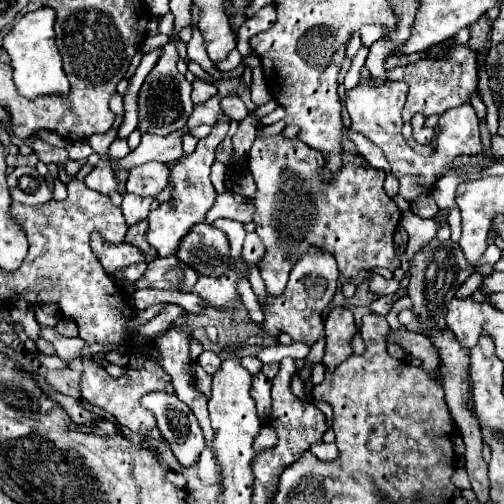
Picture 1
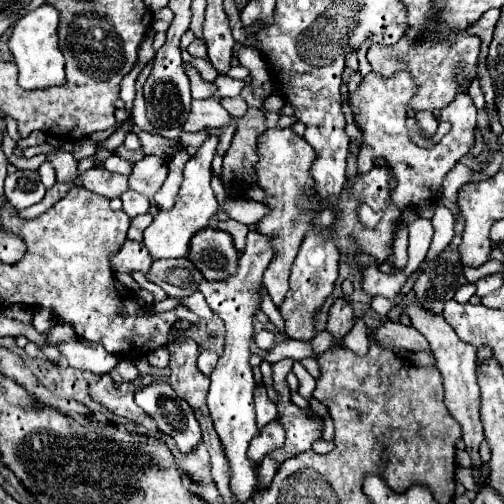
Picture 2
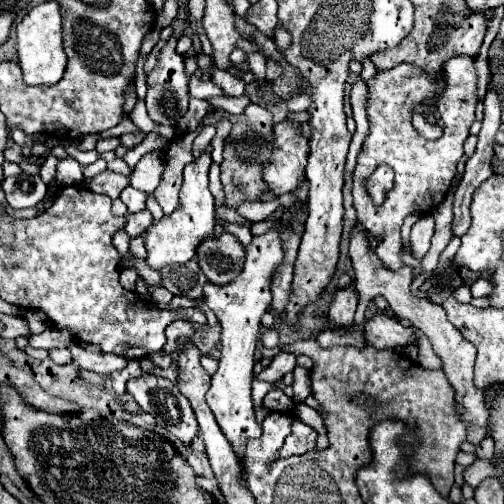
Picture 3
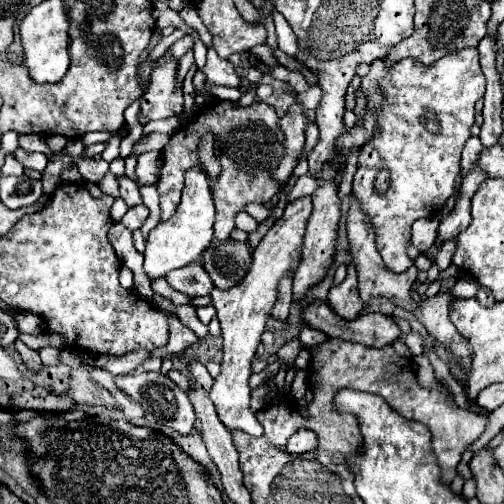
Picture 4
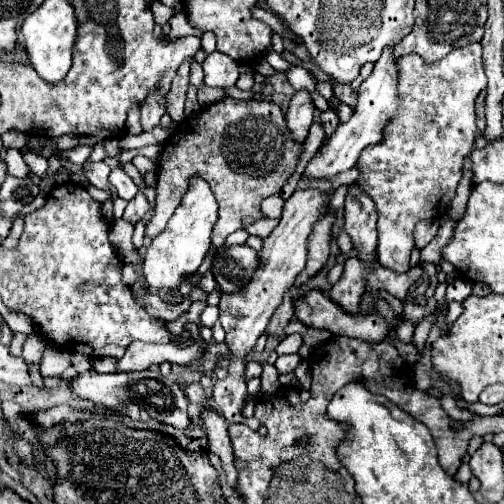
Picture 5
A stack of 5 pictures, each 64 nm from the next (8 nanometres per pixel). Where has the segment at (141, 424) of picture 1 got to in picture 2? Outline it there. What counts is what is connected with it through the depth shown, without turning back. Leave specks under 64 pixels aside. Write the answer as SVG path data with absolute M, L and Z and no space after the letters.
M104 374L104 376L100 376L98 382L94 382L90 386L90 394L92 394L94 400L98 400L100 404L104 404L110 412L114 412L118 416L124 416L128 420L142 422L142 418L146 414L144 414L142 408L136 406L136 402L134 402L134 390L138 386L146 386L146 384L150 384L154 380L156 380L154 376L140 376L134 382L124 382L120 386L114 386L112 378L108 374Z

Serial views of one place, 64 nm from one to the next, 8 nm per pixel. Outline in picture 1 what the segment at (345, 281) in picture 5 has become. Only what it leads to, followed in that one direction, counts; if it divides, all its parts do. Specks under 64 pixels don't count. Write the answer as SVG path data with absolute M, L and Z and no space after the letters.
M332 308L326 322L326 354L322 364L328 368L336 368L344 358L352 354L350 338L356 332L354 316L348 308Z

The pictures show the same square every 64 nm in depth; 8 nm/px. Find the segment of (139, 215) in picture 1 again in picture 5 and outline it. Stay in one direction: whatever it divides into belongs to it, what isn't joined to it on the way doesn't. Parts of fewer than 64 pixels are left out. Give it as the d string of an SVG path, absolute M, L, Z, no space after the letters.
M114 168L110 172L110 184L116 188L118 196L124 200L132 200L132 196L136 196L138 192L138 186L132 182L132 178L122 168Z

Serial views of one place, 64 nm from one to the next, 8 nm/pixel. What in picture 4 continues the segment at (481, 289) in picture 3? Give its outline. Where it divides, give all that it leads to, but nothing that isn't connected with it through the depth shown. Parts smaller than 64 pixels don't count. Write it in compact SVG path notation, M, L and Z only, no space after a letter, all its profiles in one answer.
M458 280L454 288L450 290L452 298L474 298L478 290L478 282L468 282L468 280Z

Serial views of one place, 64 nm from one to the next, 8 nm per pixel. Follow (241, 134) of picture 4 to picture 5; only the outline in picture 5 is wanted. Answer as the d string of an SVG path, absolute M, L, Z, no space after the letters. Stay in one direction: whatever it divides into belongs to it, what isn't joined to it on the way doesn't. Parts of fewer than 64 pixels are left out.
M224 98L206 106L198 116L180 122L170 142L164 144L158 160L160 182L156 184L156 210L146 226L146 236L156 238L166 228L166 222L188 190L190 178L204 178L220 206L212 230L212 246L220 248L232 232L242 228L246 216L254 220L264 218L260 210L262 200L280 194L286 180L294 174L302 152L304 144L292 140L292 132L284 124L284 112L274 102Z

